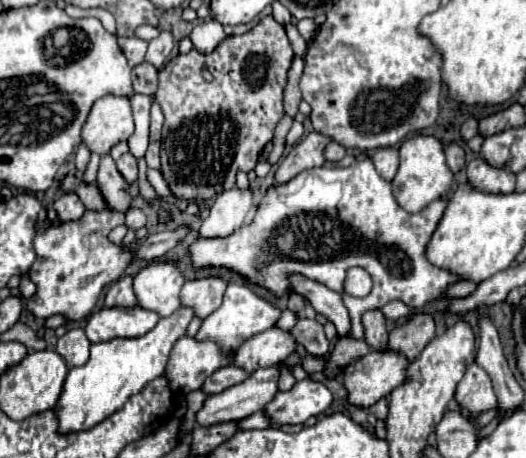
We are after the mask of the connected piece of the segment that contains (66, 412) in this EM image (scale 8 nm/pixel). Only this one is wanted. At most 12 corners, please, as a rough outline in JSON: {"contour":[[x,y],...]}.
{"contour":[[193,318],[93,344],[71,368],[59,434],[89,430],[163,376]]}

